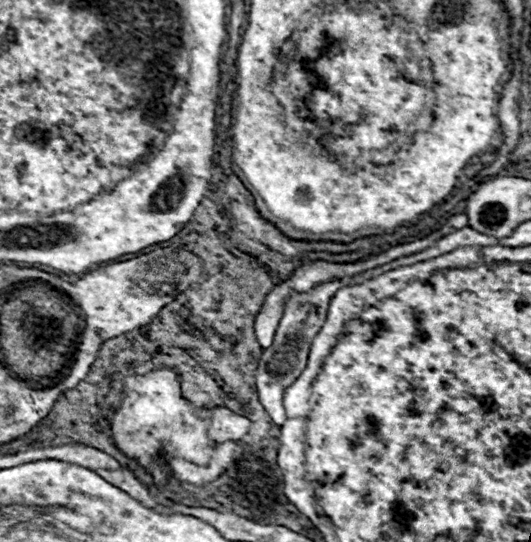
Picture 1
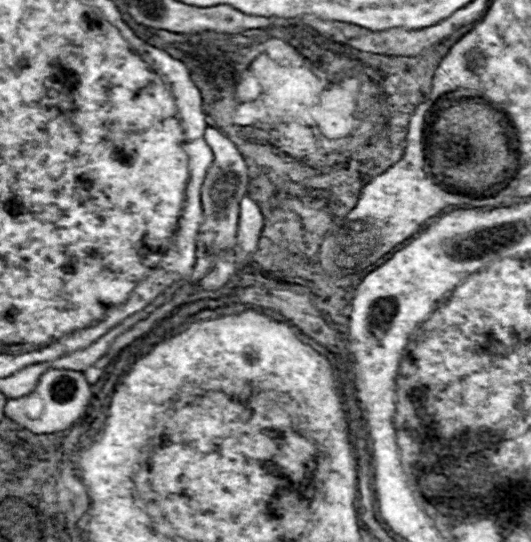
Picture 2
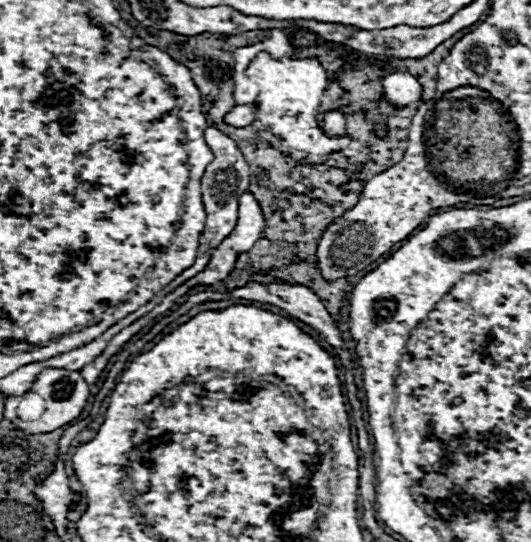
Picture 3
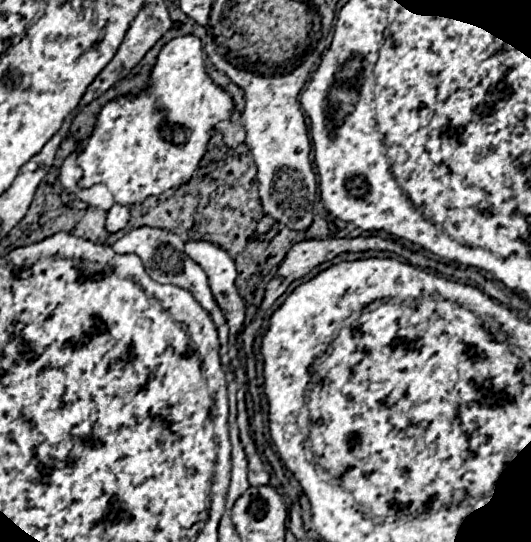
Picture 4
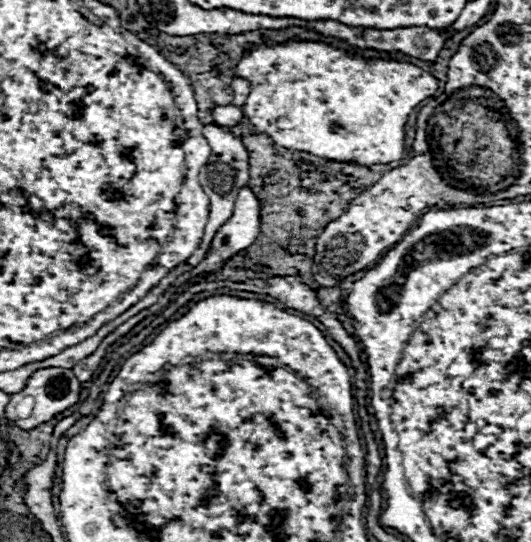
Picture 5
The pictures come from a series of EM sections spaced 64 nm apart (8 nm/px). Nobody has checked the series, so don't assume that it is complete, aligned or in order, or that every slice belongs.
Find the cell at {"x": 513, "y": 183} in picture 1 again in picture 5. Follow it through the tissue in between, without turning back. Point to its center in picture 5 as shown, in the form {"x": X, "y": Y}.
{"x": 56, "y": 389}

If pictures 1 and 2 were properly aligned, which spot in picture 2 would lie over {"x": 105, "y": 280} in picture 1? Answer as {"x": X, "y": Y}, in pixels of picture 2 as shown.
{"x": 417, "y": 216}

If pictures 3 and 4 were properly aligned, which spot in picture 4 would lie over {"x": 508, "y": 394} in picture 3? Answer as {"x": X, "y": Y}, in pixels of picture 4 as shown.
{"x": 497, "y": 129}

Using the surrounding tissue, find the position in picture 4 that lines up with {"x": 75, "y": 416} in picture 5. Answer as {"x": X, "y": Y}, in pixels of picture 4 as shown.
{"x": 289, "y": 509}

